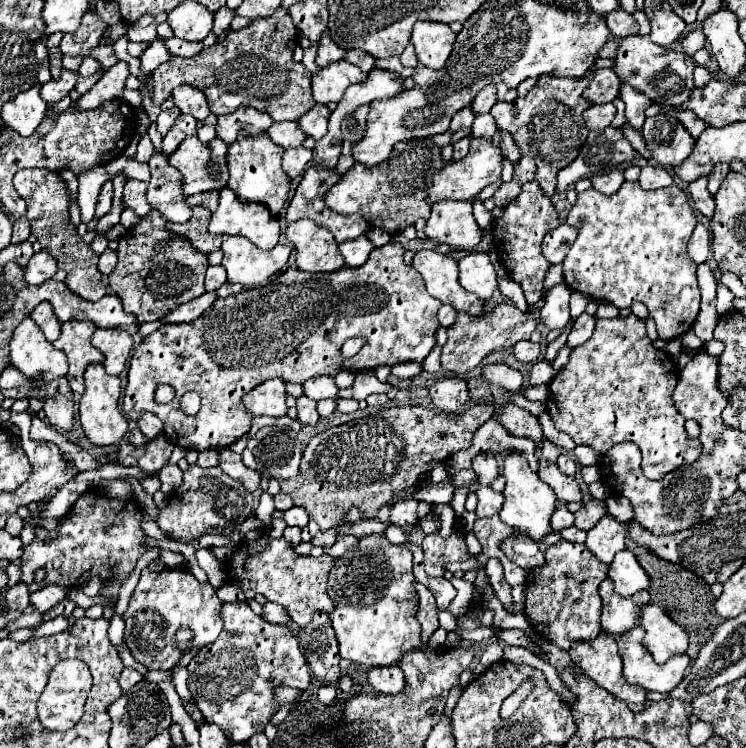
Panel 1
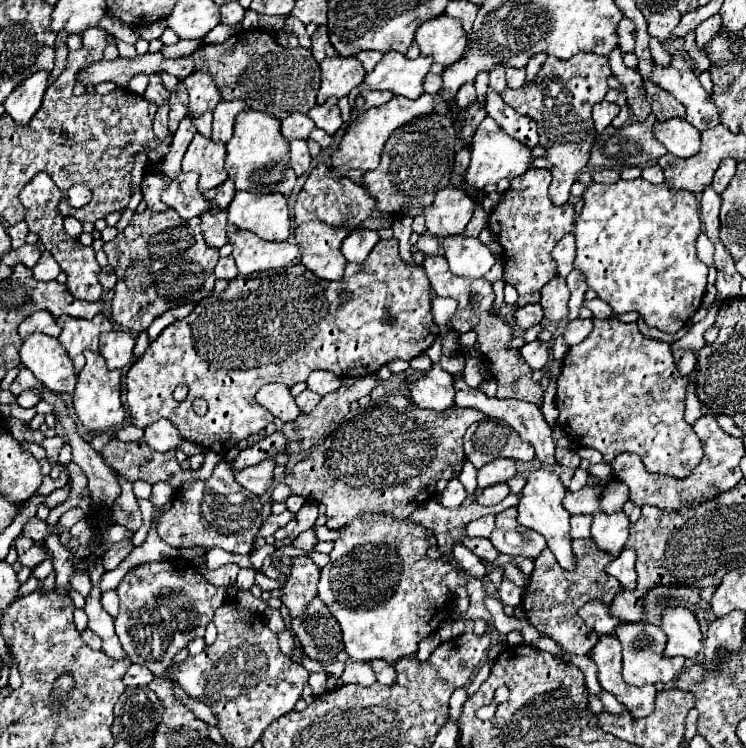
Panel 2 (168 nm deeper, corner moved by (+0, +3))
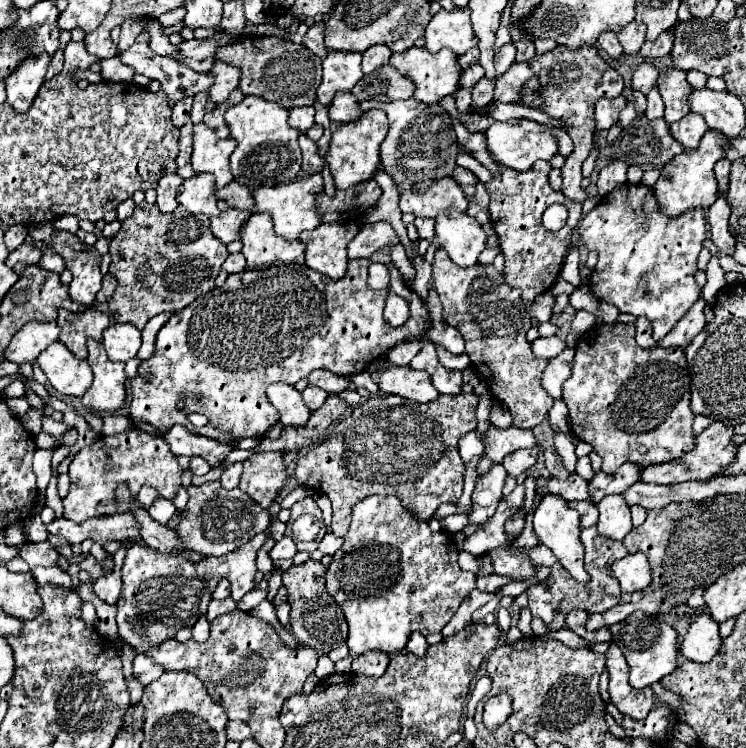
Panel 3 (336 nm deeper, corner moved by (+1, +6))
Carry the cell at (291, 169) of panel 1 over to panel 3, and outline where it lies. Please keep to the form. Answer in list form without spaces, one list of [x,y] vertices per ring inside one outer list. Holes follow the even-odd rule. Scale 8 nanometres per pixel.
[[[300,134],[298,136],[298,144],[300,144],[300,150],[302,150],[302,170],[306,174],[320,172],[322,170],[322,158],[318,156],[316,142],[310,140],[306,134]]]

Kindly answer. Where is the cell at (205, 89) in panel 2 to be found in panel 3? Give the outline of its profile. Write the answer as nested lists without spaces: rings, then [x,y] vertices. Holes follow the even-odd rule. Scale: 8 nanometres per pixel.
[[[218,60],[208,74],[214,78],[212,88],[208,88],[208,100],[210,100],[212,104],[220,104],[220,102],[228,100],[230,92],[232,92],[234,88],[238,88],[240,70],[234,68],[234,66],[230,66],[230,64],[224,64],[224,62]]]

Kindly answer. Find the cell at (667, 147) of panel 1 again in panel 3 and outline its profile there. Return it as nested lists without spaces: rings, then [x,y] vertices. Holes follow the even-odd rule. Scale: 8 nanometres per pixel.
[[[686,114],[682,120],[670,124],[672,138],[678,144],[682,144],[686,150],[696,148],[706,130],[708,130],[708,126],[700,114]]]

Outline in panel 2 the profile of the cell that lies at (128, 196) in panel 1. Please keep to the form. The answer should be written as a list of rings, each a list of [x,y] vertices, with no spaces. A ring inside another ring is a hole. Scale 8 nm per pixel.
[[[145,175],[143,177],[143,183],[141,183],[141,191],[143,191],[143,197],[147,201],[147,207],[151,211],[167,211],[169,207],[161,201],[161,193],[165,191],[167,187],[167,181],[163,175]]]

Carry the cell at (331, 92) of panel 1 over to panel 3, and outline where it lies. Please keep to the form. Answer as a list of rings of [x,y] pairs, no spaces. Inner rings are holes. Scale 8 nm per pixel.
[[[328,52],[326,60],[322,62],[324,74],[318,86],[318,102],[328,106],[336,92],[350,92],[356,82],[360,82],[362,68],[362,54],[356,52]]]

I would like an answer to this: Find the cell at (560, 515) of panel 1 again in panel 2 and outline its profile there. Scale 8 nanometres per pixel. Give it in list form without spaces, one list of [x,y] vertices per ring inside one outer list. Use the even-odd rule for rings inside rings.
[[[589,475],[587,477],[587,485],[577,491],[577,493],[567,493],[565,497],[565,509],[569,509],[569,513],[579,515],[579,513],[595,513],[599,509],[599,499],[601,499],[601,491],[603,485],[597,477]]]

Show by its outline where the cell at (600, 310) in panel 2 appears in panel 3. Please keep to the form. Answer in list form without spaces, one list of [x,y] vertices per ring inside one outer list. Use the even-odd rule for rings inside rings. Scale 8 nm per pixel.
[[[580,286],[576,288],[572,294],[570,294],[570,304],[576,308],[576,310],[586,310],[590,314],[596,314],[598,312],[598,306],[600,306],[600,300],[596,300],[592,294],[590,294],[590,288],[588,286]]]

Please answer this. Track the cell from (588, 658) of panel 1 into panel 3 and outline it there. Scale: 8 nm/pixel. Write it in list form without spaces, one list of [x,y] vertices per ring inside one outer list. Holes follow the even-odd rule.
[[[612,642],[606,652],[606,668],[610,674],[610,700],[626,716],[642,720],[648,716],[654,704],[652,688],[636,690],[628,684],[628,664],[622,656],[622,650]]]

